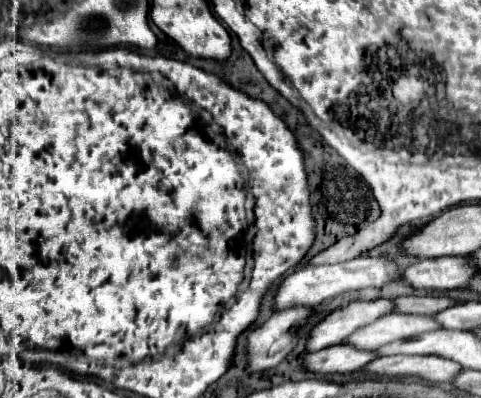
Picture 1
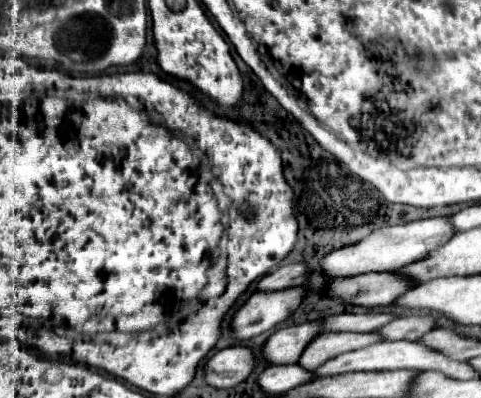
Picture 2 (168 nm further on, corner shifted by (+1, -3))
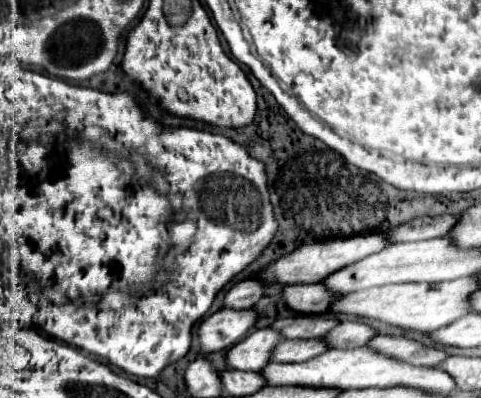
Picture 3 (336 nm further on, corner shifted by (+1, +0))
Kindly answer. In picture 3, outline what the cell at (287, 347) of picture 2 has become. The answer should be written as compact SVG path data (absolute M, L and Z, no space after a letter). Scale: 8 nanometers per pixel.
M263 328L241 342L237 342L233 348L227 352L227 364L233 370L249 370L249 372L261 372L271 356L271 350L275 344L281 340L279 332L273 328Z

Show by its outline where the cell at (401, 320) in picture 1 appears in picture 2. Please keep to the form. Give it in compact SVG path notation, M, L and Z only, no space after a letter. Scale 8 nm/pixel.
M347 331L321 333L307 345L307 349L303 351L299 363L305 369L313 371L313 369L321 367L325 361L329 361L329 359L333 359L341 353L373 345L377 341L383 341L383 337L375 331L369 331L369 333L347 333Z

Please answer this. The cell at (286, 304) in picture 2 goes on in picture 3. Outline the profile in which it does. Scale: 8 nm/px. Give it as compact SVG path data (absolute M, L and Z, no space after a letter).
M219 310L207 316L199 326L199 356L205 358L211 352L225 350L237 344L255 324L257 314L253 310Z

